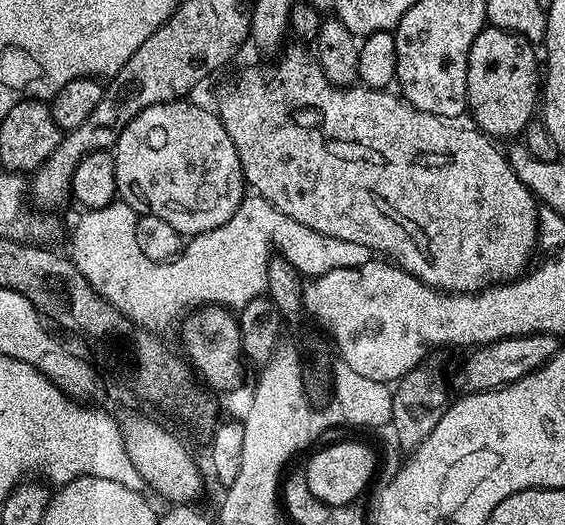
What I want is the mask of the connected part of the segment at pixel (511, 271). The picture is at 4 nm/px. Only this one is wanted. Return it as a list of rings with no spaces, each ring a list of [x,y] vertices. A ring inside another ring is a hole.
[[[287,46],[281,52],[282,60],[274,67],[274,75],[266,67],[246,67],[238,75],[238,80],[218,99],[216,114],[222,120],[224,129],[228,129],[228,137],[236,145],[236,153],[240,157],[242,177],[250,183],[257,194],[262,195],[280,213],[292,217],[292,221],[300,221],[300,225],[308,225],[308,229],[316,229],[316,233],[328,233],[328,237],[341,237],[344,241],[360,241],[360,245],[368,245],[371,252],[389,257],[397,266],[402,267],[410,275],[415,275],[422,283],[435,287],[437,291],[447,293],[473,293],[483,291],[485,287],[493,287],[495,283],[513,281],[527,270],[526,262],[530,254],[536,251],[538,241],[539,204],[533,192],[529,191],[513,172],[507,156],[498,152],[499,144],[489,135],[483,135],[473,126],[457,127],[454,121],[447,121],[440,115],[424,113],[416,109],[401,94],[390,89],[375,89],[355,85],[337,87],[324,77],[317,58],[310,55],[305,46]]]

